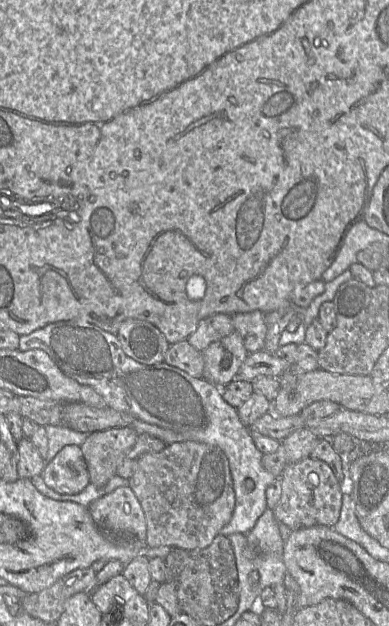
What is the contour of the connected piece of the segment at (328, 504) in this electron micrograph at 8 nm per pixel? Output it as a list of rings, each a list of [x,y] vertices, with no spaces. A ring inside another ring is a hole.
[[[307,458],[287,466],[279,479],[281,484],[281,497],[272,510],[284,540],[292,532],[299,529],[324,526],[333,528],[339,521],[342,507],[343,491],[332,469],[325,463],[316,459]]]

